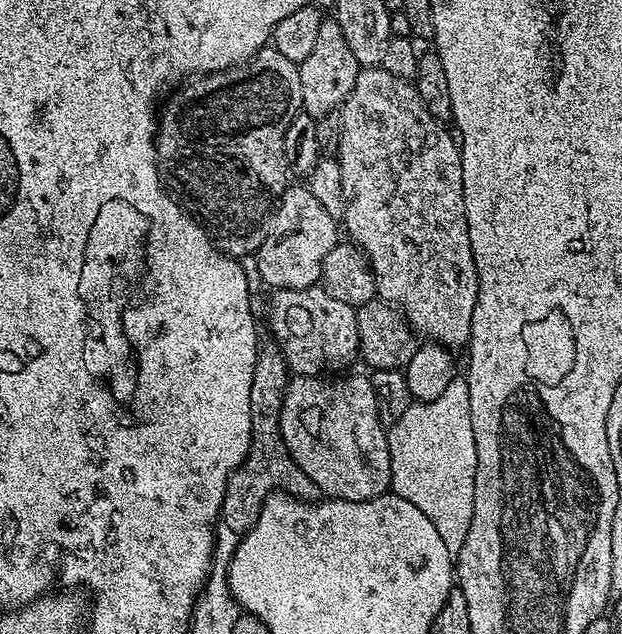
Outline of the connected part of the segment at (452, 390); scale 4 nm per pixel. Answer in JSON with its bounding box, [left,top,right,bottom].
[387,378,478,554]

